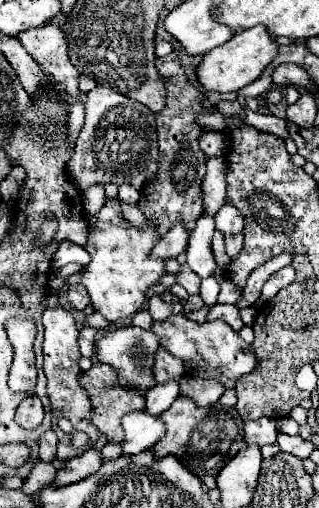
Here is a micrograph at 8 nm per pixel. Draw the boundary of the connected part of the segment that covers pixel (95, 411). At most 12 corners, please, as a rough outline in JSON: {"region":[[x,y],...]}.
{"region":[[100,362],[82,374],[92,422],[108,442],[124,440],[122,416],[144,394],[122,386]]}

